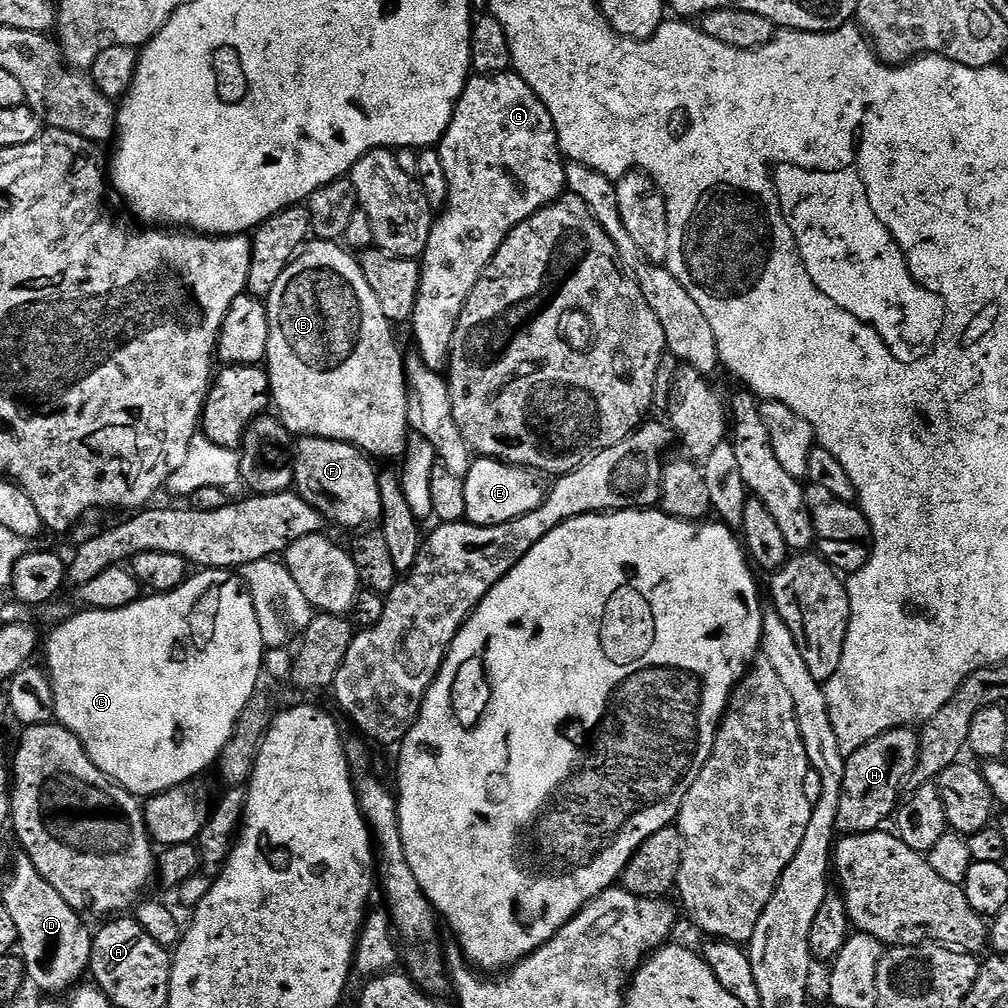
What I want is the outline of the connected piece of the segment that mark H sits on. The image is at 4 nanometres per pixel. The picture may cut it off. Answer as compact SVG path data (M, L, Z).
M911 727L891 728L876 738L870 738L846 760L846 774L842 778L842 802L838 802L836 831L840 834L875 832L884 819L895 813L902 800L900 787L911 777L920 737Z

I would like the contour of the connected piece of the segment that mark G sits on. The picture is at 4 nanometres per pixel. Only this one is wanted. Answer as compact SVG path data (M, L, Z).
M515 71L499 72L493 76L473 75L452 115L450 126L438 145L442 169L448 183L446 207L435 217L430 238L419 261L420 285L412 311L410 327L416 339L415 351L430 370L443 373L448 366L458 318L486 266L502 246L502 242L519 224L526 222L538 210L565 195L565 157L560 155L554 118L542 106L538 94L526 86Z

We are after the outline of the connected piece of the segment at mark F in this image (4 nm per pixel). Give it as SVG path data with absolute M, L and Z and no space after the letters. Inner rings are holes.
M321 436L299 437L294 444L294 491L312 504L325 521L333 520L344 528L367 529L380 520L382 510L378 472L371 463L353 444Z

